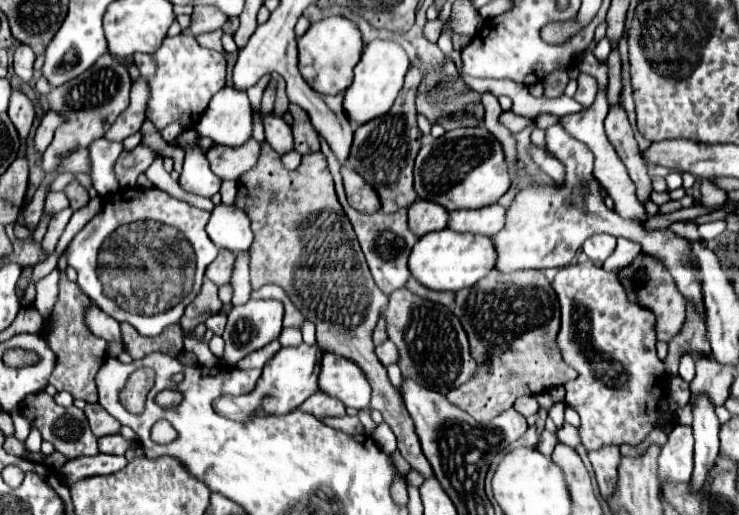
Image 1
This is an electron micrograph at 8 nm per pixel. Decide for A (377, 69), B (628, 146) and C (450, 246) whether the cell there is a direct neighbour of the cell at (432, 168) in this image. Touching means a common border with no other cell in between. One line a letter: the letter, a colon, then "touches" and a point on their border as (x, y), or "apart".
A: apart
B: apart
C: apart

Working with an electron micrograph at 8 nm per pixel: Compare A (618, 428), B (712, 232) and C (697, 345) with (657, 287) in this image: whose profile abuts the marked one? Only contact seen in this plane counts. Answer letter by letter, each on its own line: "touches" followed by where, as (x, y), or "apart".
A: touches (649, 310)
B: apart
C: touches (680, 328)

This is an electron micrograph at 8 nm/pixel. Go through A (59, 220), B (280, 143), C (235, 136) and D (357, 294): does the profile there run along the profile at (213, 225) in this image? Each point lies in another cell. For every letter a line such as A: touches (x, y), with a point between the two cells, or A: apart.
A: apart
B: apart
C: apart
D: touches (249, 222)

